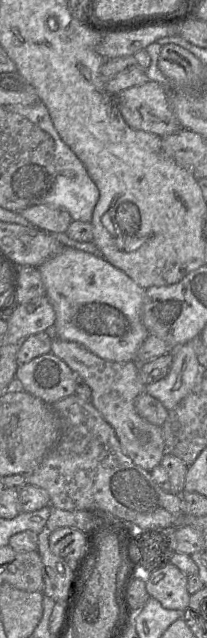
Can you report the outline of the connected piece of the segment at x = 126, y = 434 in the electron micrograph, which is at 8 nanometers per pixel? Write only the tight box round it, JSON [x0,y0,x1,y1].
[44,327,165,472]

